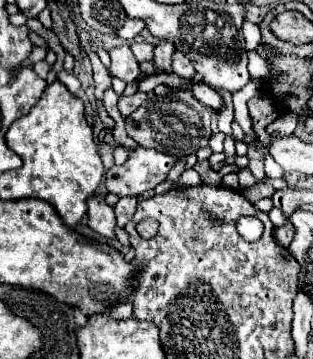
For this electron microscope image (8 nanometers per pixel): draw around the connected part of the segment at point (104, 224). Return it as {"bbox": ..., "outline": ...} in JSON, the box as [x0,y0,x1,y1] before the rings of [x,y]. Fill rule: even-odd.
{"bbox":[88,195,116,239],"outline":[[[94,195],[88,199],[88,227],[102,237],[108,237],[108,239],[116,237],[114,209],[106,205],[102,195]]]}

